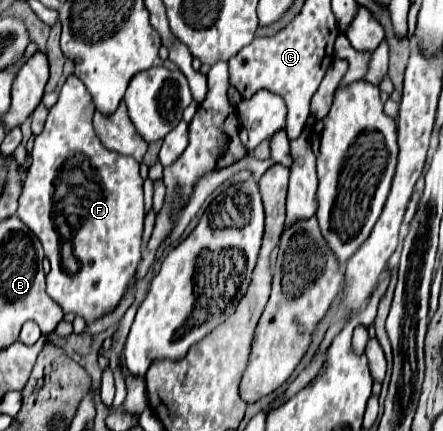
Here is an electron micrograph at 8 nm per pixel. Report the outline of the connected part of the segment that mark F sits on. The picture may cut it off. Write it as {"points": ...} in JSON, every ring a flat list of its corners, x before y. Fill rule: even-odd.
{"points":[[68,75,64,85,59,93,58,101,56,105,50,109,48,113,48,119,46,119,46,125,42,129,40,135,36,135,34,139,34,149,32,149,32,165,30,169,26,171,26,181,24,181,24,187,22,187,22,193,20,193,20,199,18,199,18,211,16,215,34,231,34,235,42,241,42,247,44,247,44,255,48,257,50,261,50,273,46,275,46,293,62,307,64,313,74,313,74,315,80,315,84,317,88,323,110,313,122,299,128,283,132,281,134,273,136,273,136,267,140,263,140,241,142,241,142,227,144,227,144,195,142,195,142,177,138,173,138,163,134,157,128,157,128,155,122,155,122,153,116,153,116,151,110,151,102,145,102,141,98,139,98,135,94,133,94,127,92,127,92,115,94,115,94,103,92,103,92,97,88,93,84,83,72,75]]}

